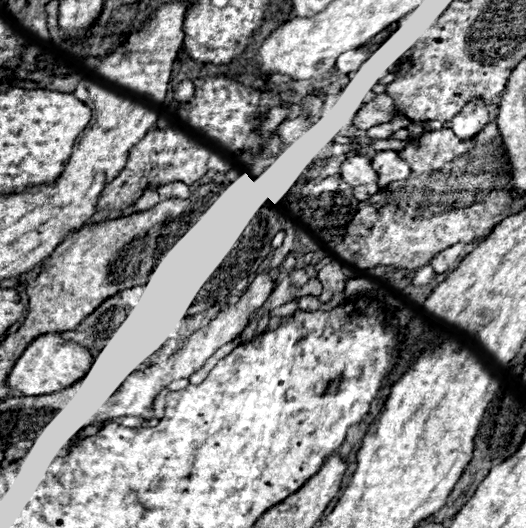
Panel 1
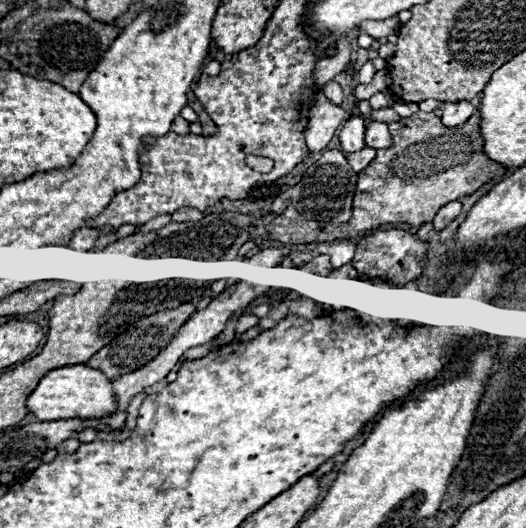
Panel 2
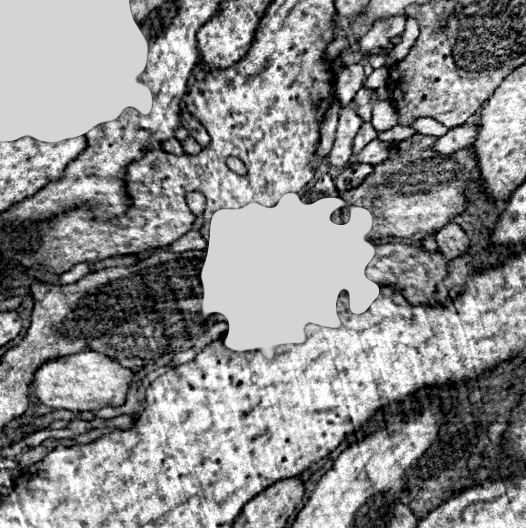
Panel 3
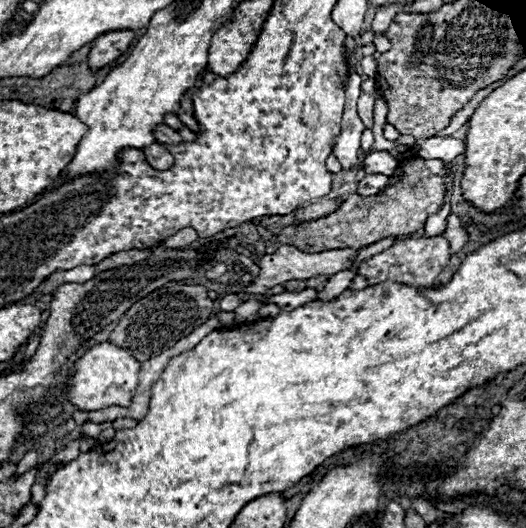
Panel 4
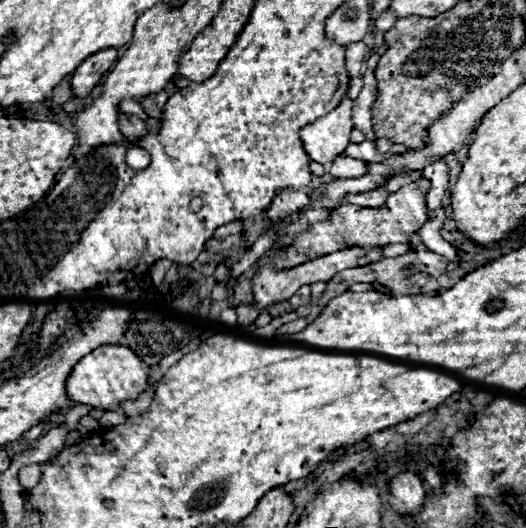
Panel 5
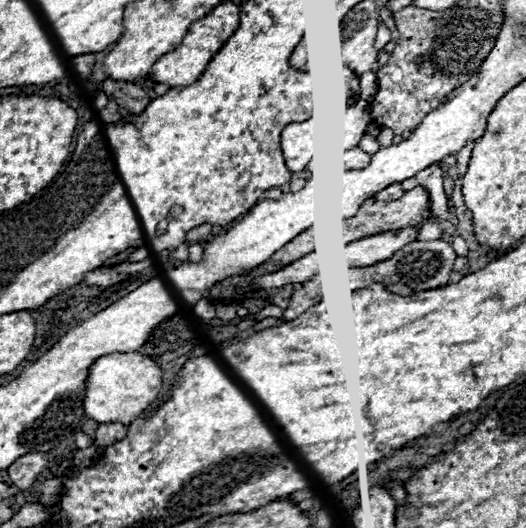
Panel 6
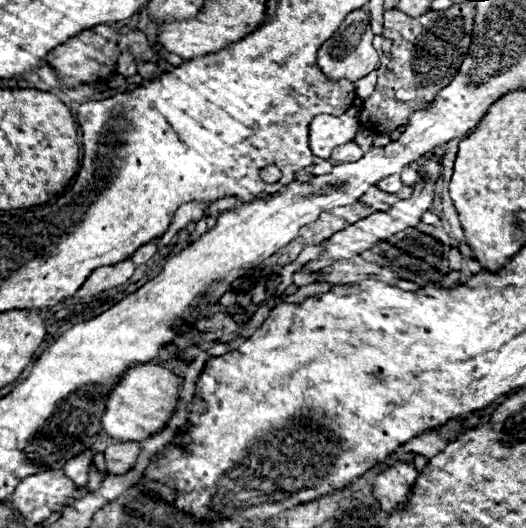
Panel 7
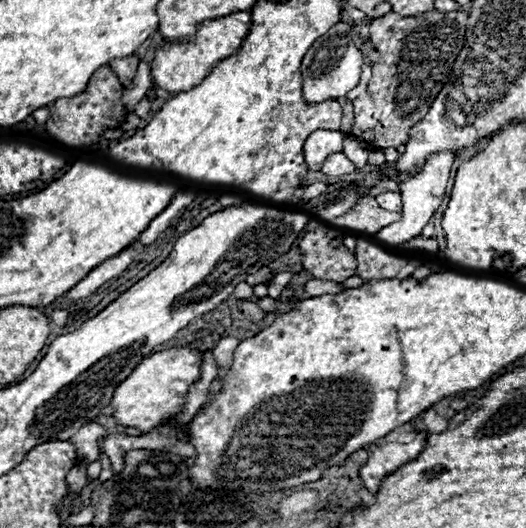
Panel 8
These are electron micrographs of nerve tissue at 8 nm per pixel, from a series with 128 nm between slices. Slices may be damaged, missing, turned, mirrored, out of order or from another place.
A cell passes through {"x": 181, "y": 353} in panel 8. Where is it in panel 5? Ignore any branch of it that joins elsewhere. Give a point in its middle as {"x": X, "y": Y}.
{"x": 111, "y": 374}

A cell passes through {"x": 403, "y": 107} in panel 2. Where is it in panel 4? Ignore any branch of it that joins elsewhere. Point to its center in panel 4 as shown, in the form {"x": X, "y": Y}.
{"x": 467, "y": 112}

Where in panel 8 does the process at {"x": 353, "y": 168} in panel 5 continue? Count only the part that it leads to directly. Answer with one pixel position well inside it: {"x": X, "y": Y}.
{"x": 337, "y": 165}

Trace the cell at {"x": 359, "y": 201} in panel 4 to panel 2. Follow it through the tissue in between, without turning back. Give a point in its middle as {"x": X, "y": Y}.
{"x": 436, "y": 163}

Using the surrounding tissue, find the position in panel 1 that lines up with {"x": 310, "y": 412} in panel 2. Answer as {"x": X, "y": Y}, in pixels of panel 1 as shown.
{"x": 324, "y": 399}

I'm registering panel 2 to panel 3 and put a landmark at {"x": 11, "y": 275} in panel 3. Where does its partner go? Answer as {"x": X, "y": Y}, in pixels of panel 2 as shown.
{"x": 35, "y": 286}

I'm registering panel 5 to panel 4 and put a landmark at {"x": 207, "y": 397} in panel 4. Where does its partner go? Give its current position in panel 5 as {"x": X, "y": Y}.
{"x": 218, "y": 392}

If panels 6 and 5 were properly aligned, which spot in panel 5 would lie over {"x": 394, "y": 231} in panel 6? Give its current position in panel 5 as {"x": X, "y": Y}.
{"x": 382, "y": 238}

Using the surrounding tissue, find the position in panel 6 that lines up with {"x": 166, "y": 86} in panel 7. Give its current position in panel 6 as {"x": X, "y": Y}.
{"x": 146, "y": 115}

